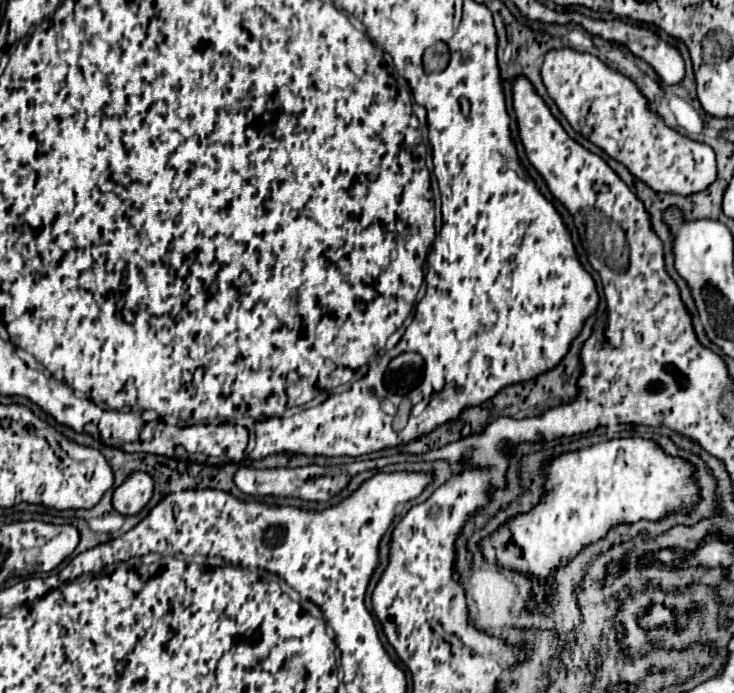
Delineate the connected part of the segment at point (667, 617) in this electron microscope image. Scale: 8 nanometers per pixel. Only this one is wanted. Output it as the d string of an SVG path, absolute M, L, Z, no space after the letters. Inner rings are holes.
M654 606L652 612L642 618L642 626L646 626L646 628L662 626L662 624L672 624L672 622L674 622L674 614L672 614L672 610L668 610L664 606Z

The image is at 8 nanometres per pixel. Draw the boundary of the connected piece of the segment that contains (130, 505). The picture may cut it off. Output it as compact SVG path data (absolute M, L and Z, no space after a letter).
M132 472L116 490L112 496L112 506L120 514L136 514L140 512L148 500L152 498L154 482L146 472Z

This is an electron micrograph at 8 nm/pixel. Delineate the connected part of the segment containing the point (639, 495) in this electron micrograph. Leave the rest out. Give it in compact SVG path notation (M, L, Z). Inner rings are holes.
M620 438L600 442L586 450L568 452L556 458L548 468L546 498L528 514L514 518L506 528L512 532L512 544L508 546L514 554L520 556L522 564L518 570L522 574L538 574L548 578L558 566L572 560L582 546L602 538L606 530L616 522L636 522L640 518L658 520L674 510L686 510L696 502L696 484L692 478L692 468L680 458L664 456L664 452L650 440L644 438Z

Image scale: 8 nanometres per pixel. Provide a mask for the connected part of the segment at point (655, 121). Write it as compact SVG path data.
M552 48L544 58L542 80L572 128L582 132L582 122L590 126L588 138L610 158L622 162L652 190L690 196L716 180L714 150L666 126L666 122L648 108L648 100L638 84L622 72L608 68L600 58L574 48Z

